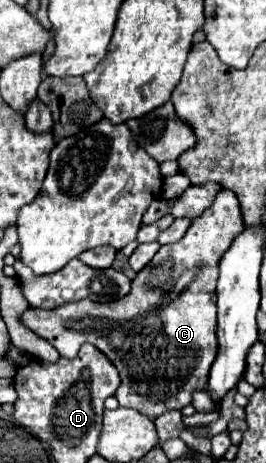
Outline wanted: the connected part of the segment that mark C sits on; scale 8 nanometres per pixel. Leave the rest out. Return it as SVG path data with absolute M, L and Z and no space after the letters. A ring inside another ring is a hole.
M221 189L209 209L203 211L197 219L191 221L185 237L173 245L163 245L153 261L137 273L133 279L131 293L113 303L95 303L95 301L75 301L65 303L57 309L33 309L29 307L21 315L21 323L31 329L41 339L49 341L65 359L75 359L83 343L95 345L105 353L111 363L119 369L123 385L119 385L115 397L119 405L133 407L147 417L157 417L169 409L183 409L191 403L195 389L205 389L205 375L217 357L217 295L215 285L219 277L219 261L225 251L231 247L233 239L245 229L241 217L241 205L233 191ZM195 269L191 283L181 283L187 271Z

